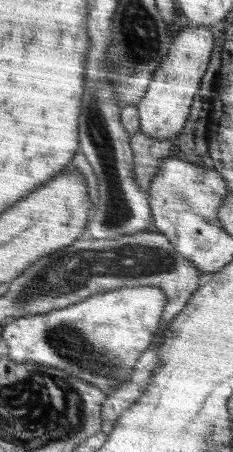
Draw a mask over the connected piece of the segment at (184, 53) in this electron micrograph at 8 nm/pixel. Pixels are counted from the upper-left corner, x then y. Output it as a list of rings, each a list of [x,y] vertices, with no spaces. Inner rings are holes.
[[[187,23],[175,34],[171,43],[171,51],[162,60],[161,66],[154,72],[154,77],[149,85],[149,90],[139,100],[139,129],[154,140],[172,140],[181,133],[185,123],[188,122],[193,96],[201,86],[201,78],[209,66],[211,50],[215,46],[213,32],[207,25]]]

